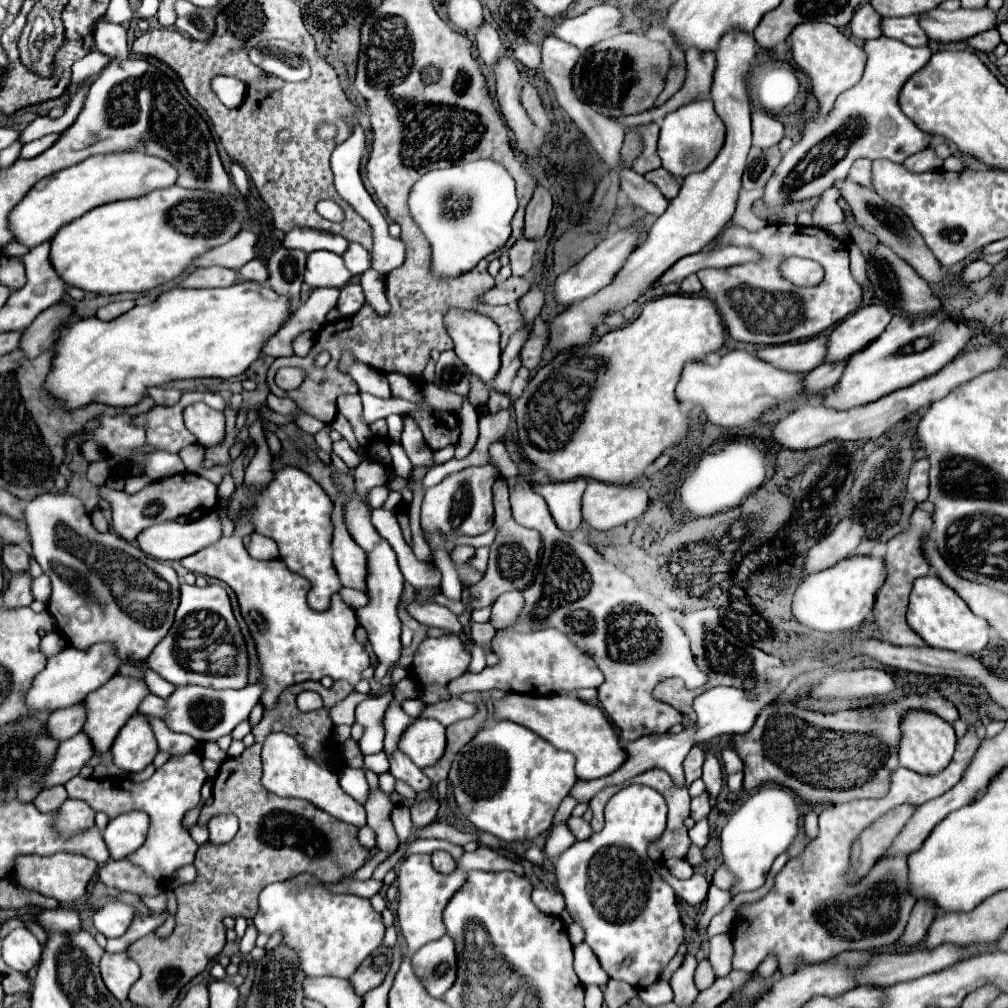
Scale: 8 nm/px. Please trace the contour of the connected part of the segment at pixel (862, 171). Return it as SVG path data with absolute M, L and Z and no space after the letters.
M858 159L852 165L852 171L848 175L854 183L860 183L862 187L872 187L872 173L870 173L870 161L866 159Z

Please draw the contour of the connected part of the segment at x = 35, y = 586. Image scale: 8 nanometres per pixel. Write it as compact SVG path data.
M48 577L34 579L34 583L32 583L32 595L34 595L34 599L46 603L48 597L50 597L50 579Z

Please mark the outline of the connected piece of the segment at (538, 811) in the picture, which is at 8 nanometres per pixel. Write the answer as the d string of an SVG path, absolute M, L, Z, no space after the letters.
M496 721L480 729L466 747L460 749L452 761L448 783L454 787L454 797L460 813L484 833L492 833L502 841L532 841L540 833L552 827L554 813L560 801L570 793L576 783L574 755L552 747L548 741L538 737L534 731L520 727L512 721Z

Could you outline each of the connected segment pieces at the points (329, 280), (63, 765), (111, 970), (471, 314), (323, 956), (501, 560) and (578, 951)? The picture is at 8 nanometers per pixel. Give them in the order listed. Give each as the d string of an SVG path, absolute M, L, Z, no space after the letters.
M314 251L308 255L308 265L304 273L304 283L312 289L316 287L342 287L352 279L344 261L336 253Z
M84 733L74 735L72 739L66 739L58 745L56 759L52 761L52 767L48 767L48 775L44 775L44 785L64 785L68 779L78 775L82 765L94 755L92 745Z
M104 953L100 961L102 979L108 991L118 999L126 1001L130 987L140 979L138 965L126 957L126 953Z
M448 309L444 315L446 331L454 343L454 353L458 359L470 369L470 373L478 375L482 381L492 381L498 367L500 367L500 331L496 323L488 315L480 315L472 309Z
M298 875L298 895L290 893L290 883L272 883L262 889L254 925L260 933L272 935L282 929L284 941L300 951L300 963L310 977L342 977L348 979L360 963L382 943L382 917L372 911L370 901L356 895L336 895L318 885L310 875Z
M498 479L494 483L494 511L496 511L494 523L498 527L498 535L496 535L494 543L490 545L490 561L488 561L486 575L482 577L482 581L476 583L476 587L470 587L470 607L472 609L490 607L506 591L524 591L524 587L528 587L536 575L538 553L540 553L540 535L538 535L538 531L526 529L514 521L510 503L508 503L508 489L502 483L502 479Z
M586 943L574 947L574 971L584 985L604 987L608 983L608 973L600 967L594 951Z

